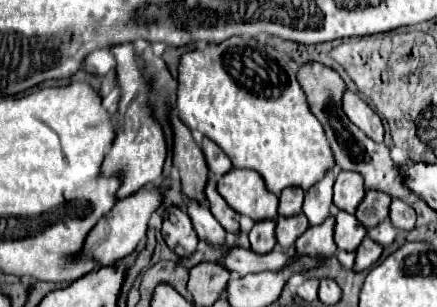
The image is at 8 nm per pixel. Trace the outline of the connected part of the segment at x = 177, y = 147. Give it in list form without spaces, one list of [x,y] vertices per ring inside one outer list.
[[[169,114],[169,124],[173,130],[173,166],[181,174],[183,194],[193,200],[205,202],[203,188],[205,180],[209,178],[205,156],[195,144],[191,130],[175,114]]]

